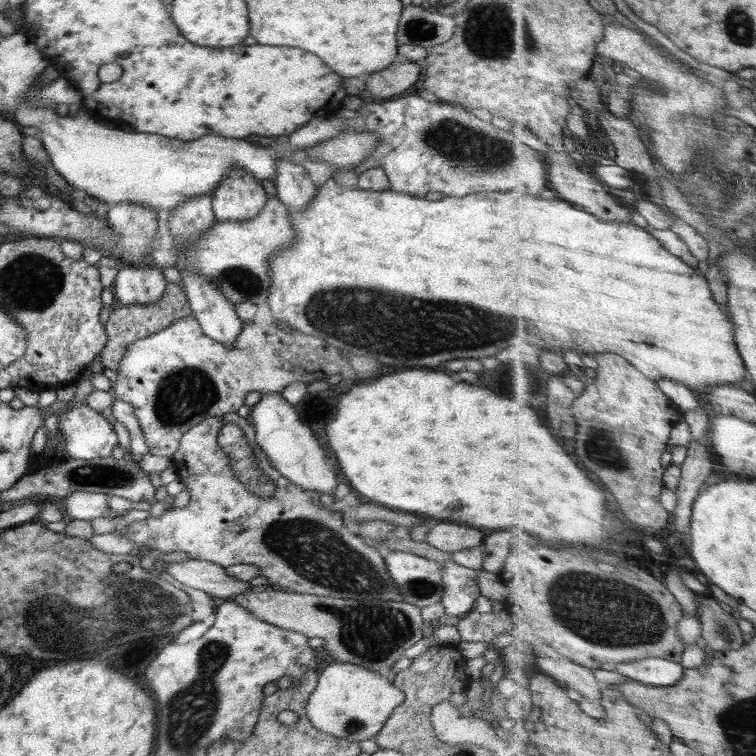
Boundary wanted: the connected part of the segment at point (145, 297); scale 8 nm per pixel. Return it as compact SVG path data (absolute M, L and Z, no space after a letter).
M120 264L113 274L113 293L116 305L148 306L158 302L167 282L162 269L151 266L134 267Z

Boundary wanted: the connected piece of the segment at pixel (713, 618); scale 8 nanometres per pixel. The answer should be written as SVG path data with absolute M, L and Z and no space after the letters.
M702 596L700 616L702 637L716 651L741 650L747 646L744 632L732 613L726 612L714 596Z

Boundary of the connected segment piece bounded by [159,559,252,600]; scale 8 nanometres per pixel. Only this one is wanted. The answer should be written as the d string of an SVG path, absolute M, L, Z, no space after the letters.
M189 559L183 562L164 563L159 567L178 582L190 588L203 590L212 597L230 600L252 587L249 582L242 582L230 576L225 567L204 560Z

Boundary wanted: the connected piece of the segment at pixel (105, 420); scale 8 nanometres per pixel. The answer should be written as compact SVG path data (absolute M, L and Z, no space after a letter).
M86 404L65 410L58 421L65 436L67 458L92 460L108 458L118 445L118 437L108 414L92 410Z

